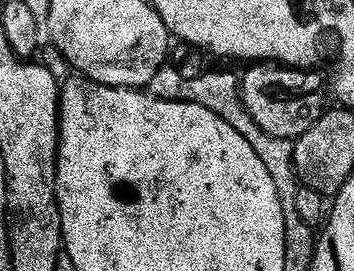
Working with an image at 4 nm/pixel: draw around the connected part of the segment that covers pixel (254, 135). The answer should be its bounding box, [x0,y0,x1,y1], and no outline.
[149,64,317,246]

